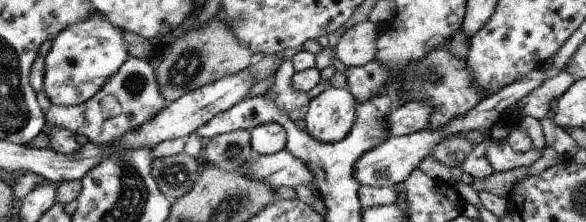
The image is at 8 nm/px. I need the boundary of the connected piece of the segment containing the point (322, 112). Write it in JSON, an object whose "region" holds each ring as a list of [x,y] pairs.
{"region":[[[327,88],[309,103],[305,132],[319,142],[343,140],[356,123],[356,102],[349,88]]]}

